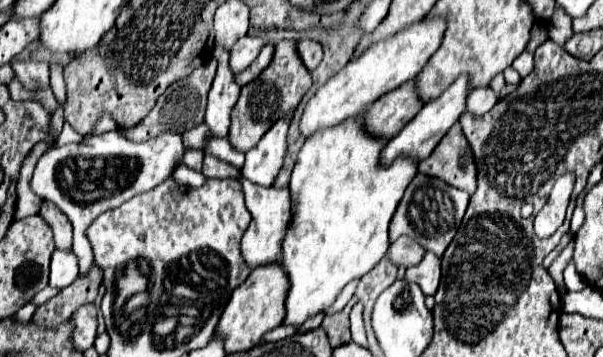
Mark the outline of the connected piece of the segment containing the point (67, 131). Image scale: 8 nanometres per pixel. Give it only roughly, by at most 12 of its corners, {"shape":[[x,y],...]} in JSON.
{"shape":[[68,123],[58,137],[58,145],[80,143],[84,135],[76,133]]}

